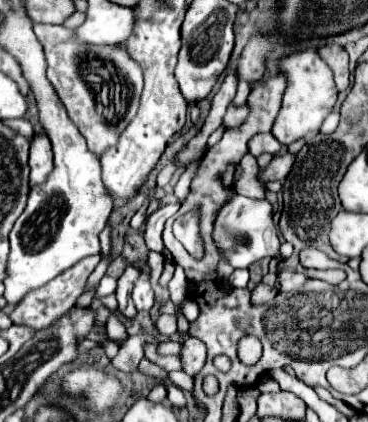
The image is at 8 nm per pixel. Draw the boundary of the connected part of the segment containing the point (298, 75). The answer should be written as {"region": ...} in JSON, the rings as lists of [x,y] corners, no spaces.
{"region":[[[301,51],[291,57],[281,59],[281,71],[287,75],[289,85],[283,95],[281,111],[273,123],[271,133],[277,137],[279,143],[291,145],[307,135],[315,135],[321,129],[321,123],[331,113],[337,101],[337,89],[333,83],[333,73],[325,61],[319,59],[317,51]]]}

